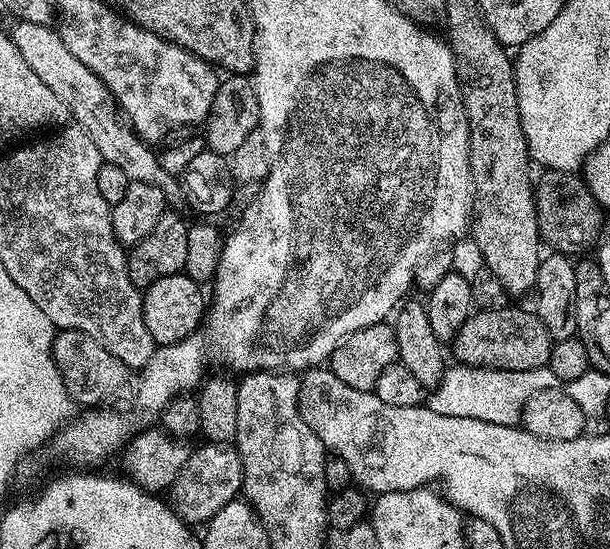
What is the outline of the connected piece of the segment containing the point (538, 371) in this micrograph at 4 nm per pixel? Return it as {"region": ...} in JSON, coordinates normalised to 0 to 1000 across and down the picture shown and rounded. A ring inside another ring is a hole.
{"region":[[[749,661],[739,667],[726,678],[716,701],[703,710],[702,741],[721,756],[748,756],[754,763],[787,763],[793,770],[848,776],[862,729],[911,701],[900,665],[879,668],[872,676],[798,672]]]}

